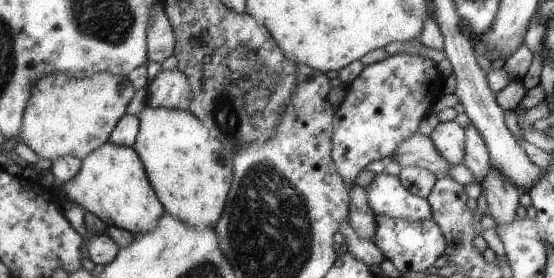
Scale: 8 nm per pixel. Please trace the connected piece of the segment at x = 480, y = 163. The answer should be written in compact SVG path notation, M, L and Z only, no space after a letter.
M473 122L466 126L466 143L464 165L469 168L477 182L481 183L491 169L491 154L480 129Z

